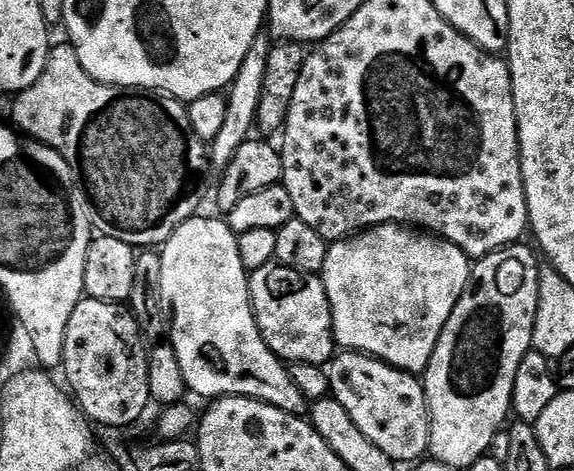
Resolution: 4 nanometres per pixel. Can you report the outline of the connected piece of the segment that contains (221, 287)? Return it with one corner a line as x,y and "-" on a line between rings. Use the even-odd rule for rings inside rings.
204,214
188,219
161,247
160,258
161,294
170,309
170,347
178,354
178,366
182,366
188,392
197,392
207,398
249,396
270,406
278,406
278,410
286,410
286,414
304,416
309,411
310,401
298,386
294,386
285,361
273,354
260,333
256,312
252,309
252,295
248,293
250,276
242,266
237,233
227,221
206,218

